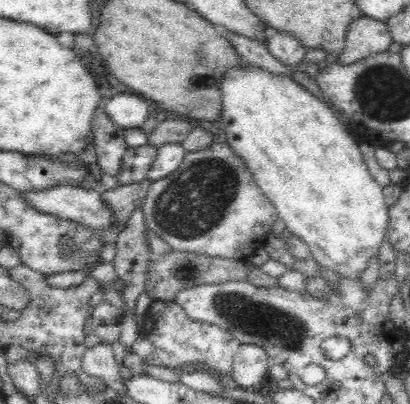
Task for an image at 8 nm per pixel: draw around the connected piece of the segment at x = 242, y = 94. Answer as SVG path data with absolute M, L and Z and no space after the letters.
M237 66L229 68L227 75L221 83L221 99L222 112L220 120L223 121L222 138L233 148L233 151L243 158L247 167L253 172L253 177L256 179L257 185L261 191L270 199L270 202L276 207L279 219L283 219L286 225L286 235L295 235L303 240L309 247L310 257L317 262L317 265L322 269L325 268L325 275L330 279L340 280L341 278L353 280L361 279L361 275L368 268L368 264L373 257L378 256L378 252L382 243L387 239L387 231L389 224L388 207L384 202L384 193L381 186L373 179L369 172L361 150L359 150L358 137L351 128L341 123L333 110L329 108L326 100L322 100L313 96L309 91L306 91L301 85L297 84L290 77L280 77L279 75L270 75L261 68L253 66Z

